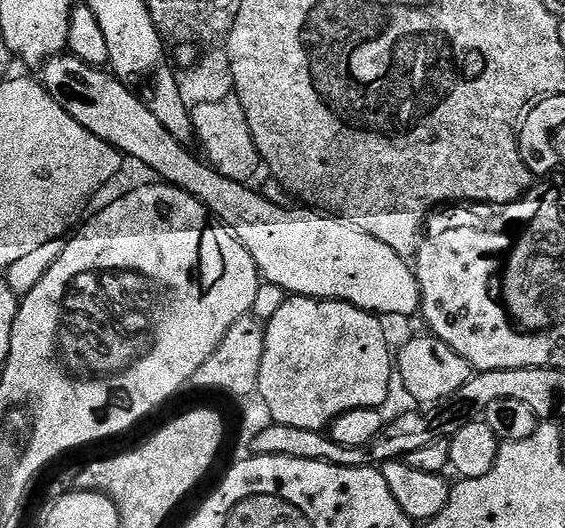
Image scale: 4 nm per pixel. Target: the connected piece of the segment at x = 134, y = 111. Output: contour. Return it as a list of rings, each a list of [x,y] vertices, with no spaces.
[[[64,54],[61,56],[54,56],[53,59],[48,60],[46,64],[42,65],[41,83],[46,88],[55,101],[60,104],[67,113],[73,118],[77,118],[77,122],[81,122],[81,126],[85,126],[85,130],[89,130],[89,134],[93,134],[97,138],[101,138],[106,144],[112,144],[118,152],[123,153],[124,157],[130,158],[131,156],[135,160],[140,160],[145,167],[151,172],[156,172],[160,181],[172,184],[174,188],[179,188],[183,192],[188,192],[190,196],[195,200],[199,200],[204,204],[212,216],[223,225],[224,228],[229,229],[231,233],[237,238],[237,242],[241,242],[241,246],[245,246],[245,250],[249,250],[249,254],[253,258],[253,262],[259,267],[260,277],[266,283],[272,284],[273,286],[281,286],[281,290],[293,296],[312,296],[315,300],[344,300],[347,304],[357,306],[361,310],[366,312],[374,312],[380,317],[388,318],[387,316],[411,316],[416,315],[419,312],[419,299],[421,298],[421,290],[419,289],[419,283],[415,277],[414,267],[406,259],[399,255],[394,250],[393,246],[385,246],[385,242],[380,242],[379,239],[373,238],[373,234],[368,232],[362,232],[358,226],[354,223],[348,222],[346,219],[340,218],[334,214],[324,214],[319,210],[312,210],[307,206],[295,206],[299,208],[282,208],[279,204],[274,204],[267,196],[262,196],[259,192],[254,192],[253,189],[249,188],[246,183],[241,181],[234,181],[233,178],[227,178],[219,172],[215,167],[212,167],[206,159],[198,158],[194,156],[190,151],[192,150],[188,145],[177,142],[177,138],[173,138],[173,134],[169,134],[169,130],[165,130],[165,126],[161,126],[161,122],[157,122],[157,118],[153,118],[153,114],[149,109],[143,105],[142,99],[138,95],[135,96],[128,85],[122,84],[121,81],[115,76],[112,76],[110,71],[104,70],[103,68],[94,68],[91,64],[81,62],[75,56],[70,54]]]

